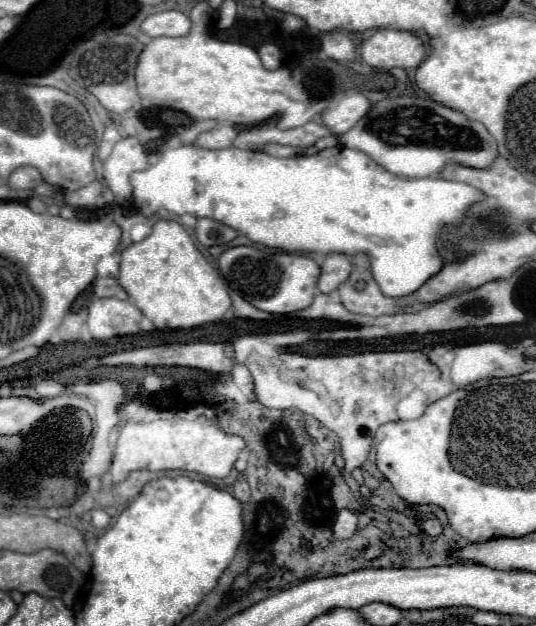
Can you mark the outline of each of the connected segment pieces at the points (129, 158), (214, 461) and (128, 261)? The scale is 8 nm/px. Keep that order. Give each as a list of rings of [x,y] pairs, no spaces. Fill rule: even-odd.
[[[125,137],[113,147],[113,153],[103,163],[103,179],[107,187],[113,191],[115,201],[119,205],[123,205],[131,197],[129,175],[147,167],[149,163],[145,149],[135,137]]]
[[[201,419],[197,421],[155,421],[147,425],[127,423],[121,429],[117,439],[113,465],[111,465],[111,479],[113,483],[123,481],[131,471],[143,469],[145,471],[187,471],[199,473],[207,479],[225,479],[239,451],[245,447],[245,441],[237,435],[227,435],[217,427],[203,425]]]
[[[157,221],[153,233],[121,253],[119,285],[157,329],[191,329],[221,321],[231,307],[223,275],[175,221]]]

